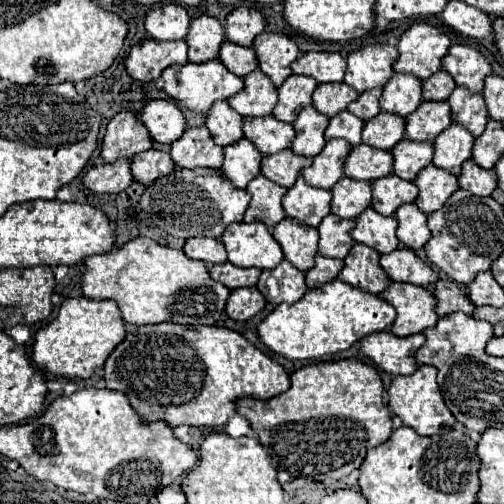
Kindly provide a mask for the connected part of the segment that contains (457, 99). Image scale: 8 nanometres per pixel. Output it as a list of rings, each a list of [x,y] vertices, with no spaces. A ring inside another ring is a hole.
[[[458,86],[454,94],[448,98],[448,102],[452,106],[452,118],[456,124],[466,126],[474,136],[484,132],[490,116],[482,94],[474,94],[468,88]]]

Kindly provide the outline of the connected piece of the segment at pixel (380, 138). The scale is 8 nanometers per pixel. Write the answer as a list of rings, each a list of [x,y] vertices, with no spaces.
[[[380,112],[376,118],[368,120],[362,132],[362,142],[380,148],[380,150],[392,150],[402,138],[406,130],[406,120],[398,118],[390,112]]]

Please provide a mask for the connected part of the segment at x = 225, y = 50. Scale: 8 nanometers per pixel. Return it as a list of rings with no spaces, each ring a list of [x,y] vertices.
[[[232,42],[222,44],[220,60],[228,70],[232,70],[232,74],[242,76],[242,78],[258,68],[256,52],[252,48],[242,48],[242,46],[232,44]]]

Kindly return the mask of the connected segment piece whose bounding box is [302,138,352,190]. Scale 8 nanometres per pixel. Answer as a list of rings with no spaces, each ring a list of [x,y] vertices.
[[[330,140],[324,150],[314,158],[312,166],[302,170],[306,182],[314,188],[330,190],[340,178],[344,178],[344,162],[352,152],[350,142],[344,140]]]

